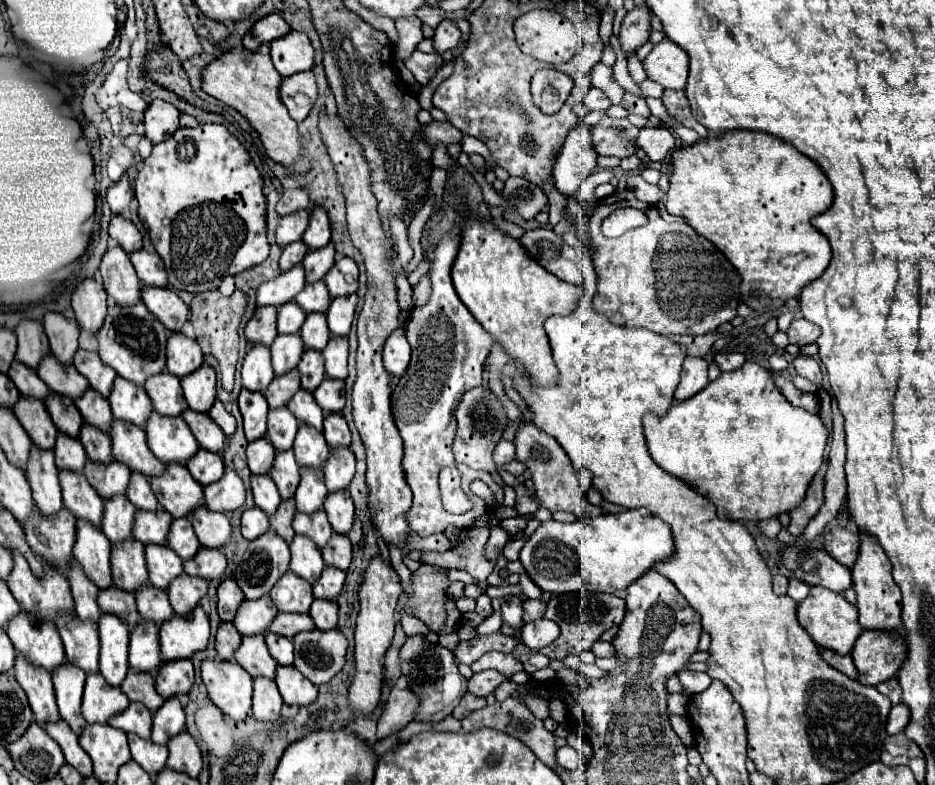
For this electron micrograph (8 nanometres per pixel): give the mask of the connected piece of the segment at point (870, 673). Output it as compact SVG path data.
M862 631L850 653L858 671L856 681L874 687L890 679L902 665L902 659L906 657L904 651L900 633Z

